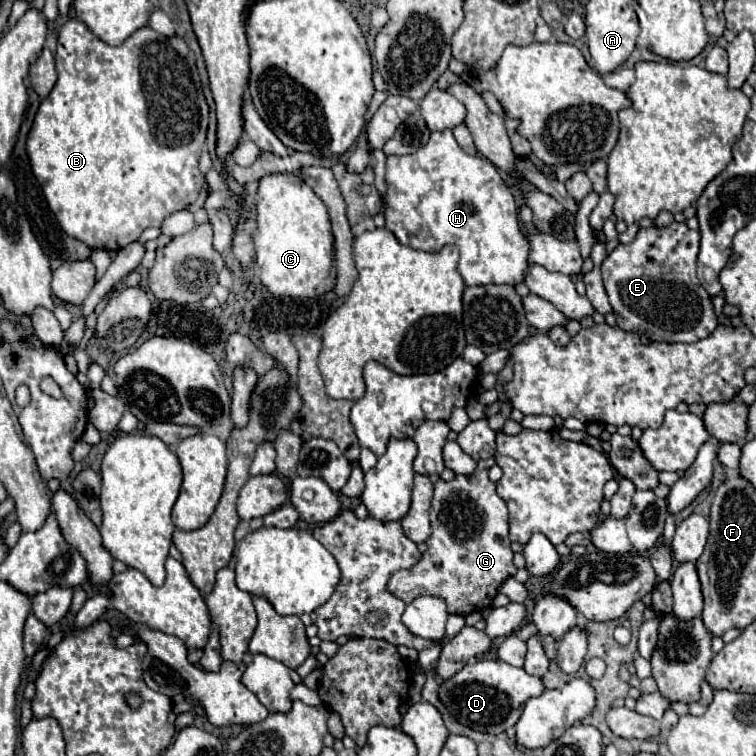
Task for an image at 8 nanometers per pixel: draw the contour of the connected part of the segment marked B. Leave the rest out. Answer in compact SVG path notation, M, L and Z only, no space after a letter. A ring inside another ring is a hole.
M70 19L60 29L58 49L56 49L56 71L58 71L58 81L56 81L54 89L50 91L50 95L38 107L34 125L28 133L26 151L30 149L32 173L38 179L38 183L42 185L46 203L66 235L70 235L94 249L118 251L118 249L130 245L132 241L136 241L146 227L160 227L168 215L172 215L180 209L186 209L186 205L190 205L198 199L198 193L202 189L202 187L198 187L198 179L202 179L200 169L198 169L198 159L200 159L200 153L202 153L202 147L206 141L208 105L206 105L202 87L196 83L198 71L196 71L194 57L182 37L164 37L150 27L142 27L136 33L132 33L122 45L110 47L104 41L100 41L82 21Z

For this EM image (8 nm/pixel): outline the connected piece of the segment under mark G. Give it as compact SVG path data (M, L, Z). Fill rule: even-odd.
M490 457L480 460L472 475L456 475L456 479L452 481L434 483L434 497L430 507L432 535L426 541L428 549L414 567L396 571L390 577L386 589L394 597L402 599L404 603L412 603L416 597L434 595L446 603L448 613L456 615L468 615L472 611L482 611L484 607L492 605L498 587L516 573L516 567L512 563L510 539L508 539L508 509L506 503L498 497L496 485L488 476L488 470L494 465L496 465L495 457Z

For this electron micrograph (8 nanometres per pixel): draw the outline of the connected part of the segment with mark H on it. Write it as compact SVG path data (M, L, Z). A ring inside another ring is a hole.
M444 129L440 133L432 133L430 135L430 141L420 147L416 153L412 155L390 155L386 159L386 185L388 185L388 191L384 195L384 201L386 201L386 227L396 235L396 239L406 245L406 247L412 247L412 249L420 249L420 251L428 251L428 253L436 253L440 251L444 245L456 245L460 249L460 275L466 283L466 287L476 287L476 285L490 285L490 283L508 283L508 285L516 285L516 283L522 283L524 281L524 269L528 267L528 251L530 251L530 245L528 245L528 239L524 237L522 229L520 229L520 223L518 223L518 207L516 207L516 201L510 193L510 189L506 187L506 183L502 181L502 177L498 175L498 169L486 159L486 157L480 157L480 155L468 155L460 149L460 145L456 143L454 135L450 129Z

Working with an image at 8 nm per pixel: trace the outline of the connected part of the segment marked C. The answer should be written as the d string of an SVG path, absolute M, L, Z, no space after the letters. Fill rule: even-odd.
M276 173L260 179L258 185L258 233L254 235L256 243L256 267L260 271L260 281L270 293L286 297L318 297L334 287L332 277L332 259L334 259L334 237L330 229L328 211L324 203L296 177L294 173Z

